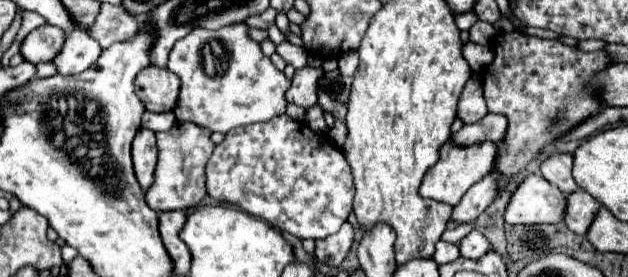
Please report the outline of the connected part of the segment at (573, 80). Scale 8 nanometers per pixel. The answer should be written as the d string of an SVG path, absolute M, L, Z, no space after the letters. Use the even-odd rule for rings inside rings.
M524 32L498 34L494 38L494 62L484 72L484 98L490 112L504 114L508 118L506 150L498 150L498 170L504 174L502 186L520 172L538 150L546 144L554 144L564 132L580 124L588 116L596 114L600 102L584 90L590 74L612 64L610 56L598 52L578 52L574 46L564 46L558 40L544 40L528 36Z

